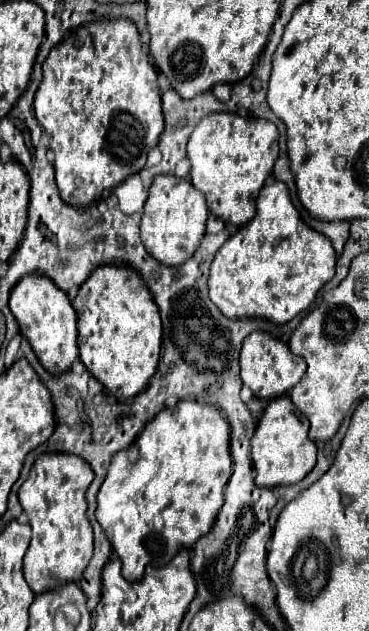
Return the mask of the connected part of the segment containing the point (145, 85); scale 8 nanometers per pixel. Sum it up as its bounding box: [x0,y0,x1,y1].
[33,18,163,208]

